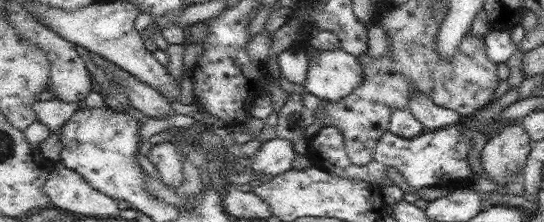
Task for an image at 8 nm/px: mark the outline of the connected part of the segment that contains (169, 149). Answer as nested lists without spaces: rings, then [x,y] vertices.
[[[172,142],[150,146],[150,152],[146,158],[158,170],[160,182],[164,186],[172,186],[174,190],[180,188],[180,184],[184,182],[182,164],[180,164],[182,158],[180,158],[180,150]]]

